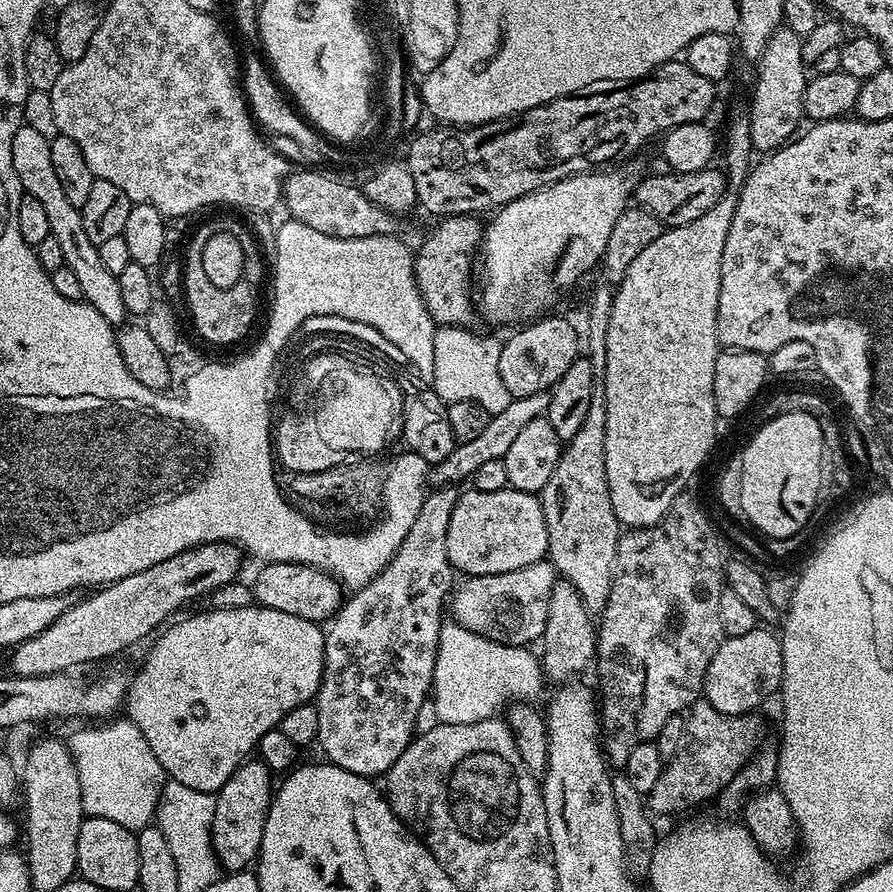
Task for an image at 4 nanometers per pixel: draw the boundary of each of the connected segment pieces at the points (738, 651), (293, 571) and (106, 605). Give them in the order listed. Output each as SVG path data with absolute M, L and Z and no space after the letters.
M758 626L750 634L729 636L718 646L704 675L703 699L714 710L727 716L747 716L755 713L760 699L767 692L775 693L782 682L782 646L779 635Z
M290 562L265 563L261 568L264 569L257 574L256 580L251 581L252 599L259 607L282 610L282 614L295 614L297 618L327 622L335 616L345 599L346 592L340 581L331 572L323 572L321 568L311 568L309 564L291 564Z
M227 541L204 543L182 550L174 554L174 558L166 558L166 562L158 562L158 566L146 566L146 570L138 570L138 574L130 574L112 584L97 587L88 594L93 596L86 597L78 604L73 603L62 614L62 618L54 622L54 626L48 626L42 630L42 634L11 649L11 675L64 674L76 670L79 664L92 664L95 660L134 647L139 640L146 639L148 635L151 637L161 625L171 621L172 614L182 604L202 594L211 595L222 585L231 584L239 577L242 558L244 552L239 545Z

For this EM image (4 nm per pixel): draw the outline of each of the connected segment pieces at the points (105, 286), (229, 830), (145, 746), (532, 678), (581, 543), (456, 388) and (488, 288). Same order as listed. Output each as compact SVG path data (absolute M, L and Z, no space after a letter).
M25 124L14 134L14 142L10 146L10 154L14 154L14 174L18 174L21 189L27 195L38 198L46 210L46 218L50 218L51 236L58 238L62 245L62 258L64 264L74 270L78 277L78 282L82 285L84 303L88 304L102 318L106 318L108 323L113 326L120 326L125 323L126 313L122 302L122 293L118 291L116 276L102 266L102 258L98 258L96 245L90 242L90 237L86 235L86 229L82 227L82 214L66 198L66 190L62 190L62 182L58 182L58 174L54 171L54 162L50 159L50 146L52 145L49 137L38 134L34 126Z
M256 758L249 759L236 768L219 792L215 793L212 844L219 867L225 873L245 871L259 856L262 830L266 830L266 818L273 795L274 773Z
M127 718L114 721L72 733L68 745L78 770L85 815L107 818L137 832L149 827L155 819L166 773L149 742L132 721Z
M444 622L440 625L440 645L434 662L434 678L430 699L436 718L442 724L473 724L491 720L509 702L528 702L540 692L542 681L542 664L528 646L499 644L485 636L474 634L455 622Z
M597 378L594 382L590 410L586 410L586 418L578 429L578 434L574 434L574 438L570 438L563 445L558 466L554 466L554 474L550 474L550 482L546 482L538 495L542 514L546 518L547 559L551 560L557 573L574 586L589 615L593 618L599 617L606 606L606 598L610 596L612 573L616 571L616 547L622 535L622 525L614 514L606 478L606 406L603 379Z
M461 325L437 327L433 343L434 370L430 373L432 390L447 404L474 401L487 410L490 416L501 413L513 400L499 373L502 342L488 336L478 338L464 335L464 332Z
M593 170L567 176L495 209L491 217L493 220L482 232L484 285L478 288L479 315L481 312L492 324L504 322L515 325L518 322L515 320L527 321L551 309L548 307L567 288L574 287L595 264L597 267L603 261L610 230L614 230L614 222L618 222L625 208L629 207L638 183L637 177L628 172L608 171L612 170Z

